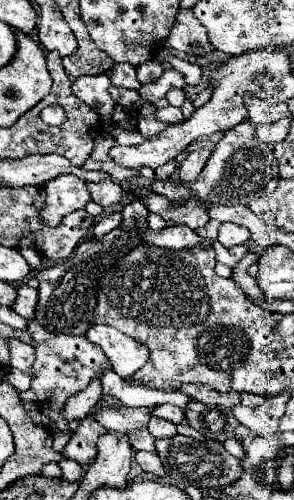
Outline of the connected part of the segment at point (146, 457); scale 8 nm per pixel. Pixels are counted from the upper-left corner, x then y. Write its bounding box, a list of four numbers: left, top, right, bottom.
[138,451,164,477]

